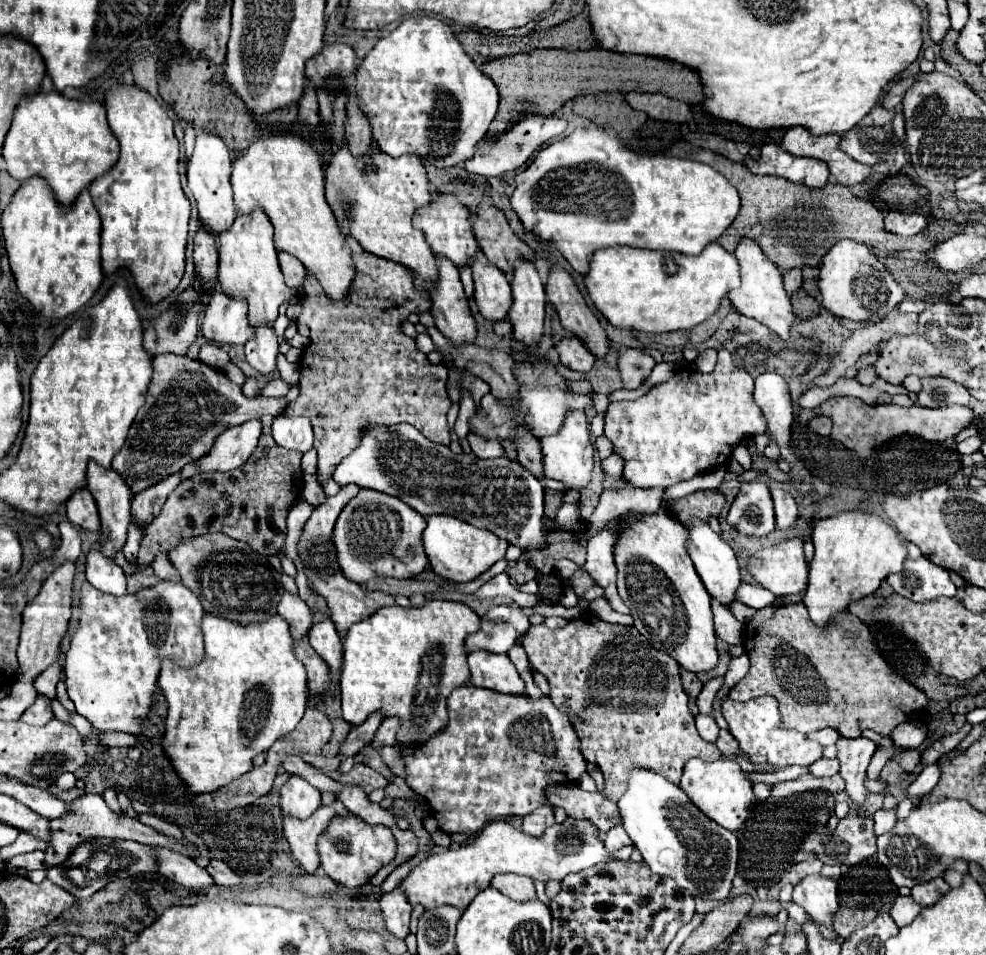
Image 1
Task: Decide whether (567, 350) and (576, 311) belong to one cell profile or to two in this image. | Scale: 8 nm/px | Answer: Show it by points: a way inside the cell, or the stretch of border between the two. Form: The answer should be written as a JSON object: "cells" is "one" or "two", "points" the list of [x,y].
{"cells":"two","points":[[567,333],[574,334],[576,337],[583,339],[586,347],[597,358]]}

